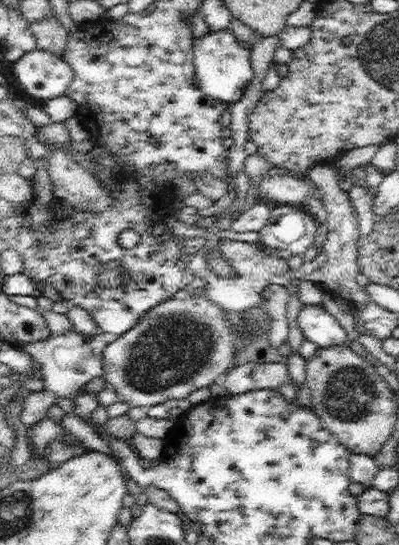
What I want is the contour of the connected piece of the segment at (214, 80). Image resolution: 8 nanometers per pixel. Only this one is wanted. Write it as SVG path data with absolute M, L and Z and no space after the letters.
M233 30L211 31L203 38L196 39L197 83L201 91L225 105L233 107L241 102L256 78L252 51L255 44L248 43L237 36Z

